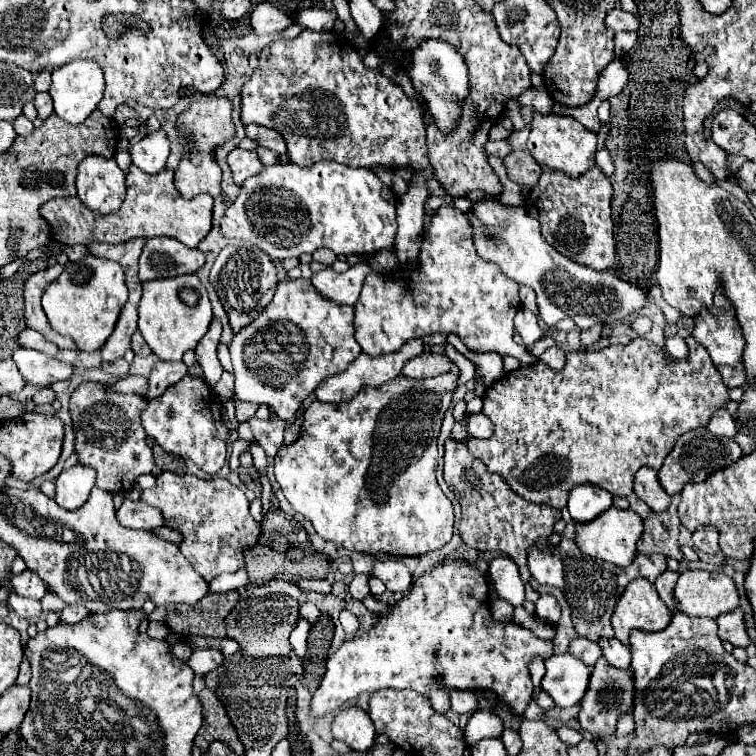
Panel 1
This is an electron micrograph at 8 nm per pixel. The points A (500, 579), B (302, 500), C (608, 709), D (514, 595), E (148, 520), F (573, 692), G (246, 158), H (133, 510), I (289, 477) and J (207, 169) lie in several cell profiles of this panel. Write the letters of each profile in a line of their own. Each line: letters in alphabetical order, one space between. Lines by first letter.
A D
B I
C
E H
F
G
J

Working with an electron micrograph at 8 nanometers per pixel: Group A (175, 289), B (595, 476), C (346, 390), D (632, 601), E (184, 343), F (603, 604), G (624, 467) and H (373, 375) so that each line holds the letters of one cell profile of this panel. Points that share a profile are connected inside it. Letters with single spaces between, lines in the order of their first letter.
A E
B G
C H
D
F

